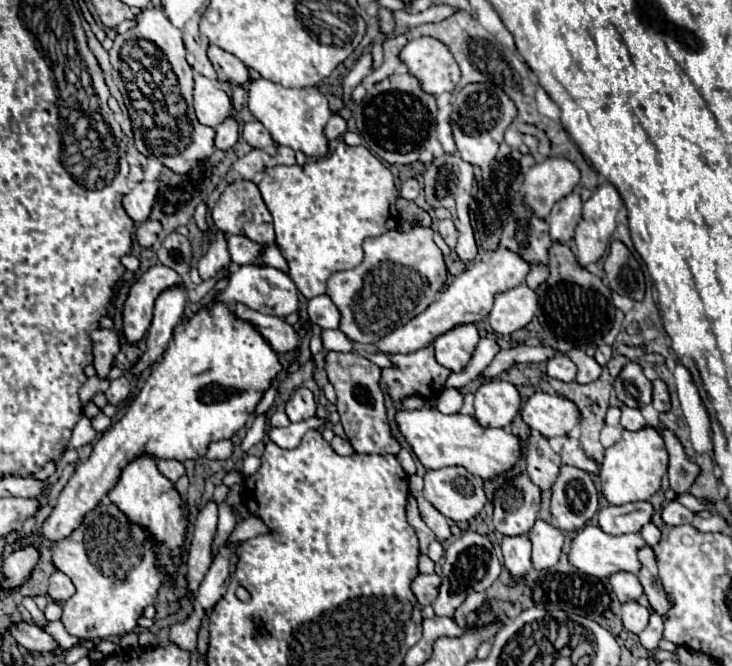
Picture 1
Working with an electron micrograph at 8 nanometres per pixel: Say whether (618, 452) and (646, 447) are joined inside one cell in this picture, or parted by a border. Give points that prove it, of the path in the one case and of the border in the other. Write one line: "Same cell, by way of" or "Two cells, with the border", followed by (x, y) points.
Same cell, by way of (625, 464)

